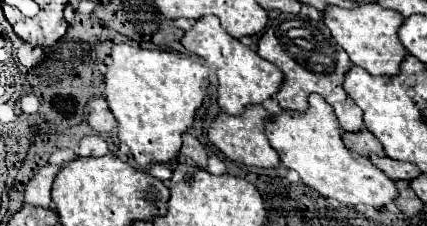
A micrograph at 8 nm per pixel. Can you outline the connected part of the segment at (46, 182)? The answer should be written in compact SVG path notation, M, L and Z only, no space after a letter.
M46 165L42 167L32 181L26 185L24 191L24 203L28 205L40 205L40 207L50 207L52 205L52 197L50 197L50 189L54 183L56 173L62 169L62 165Z

